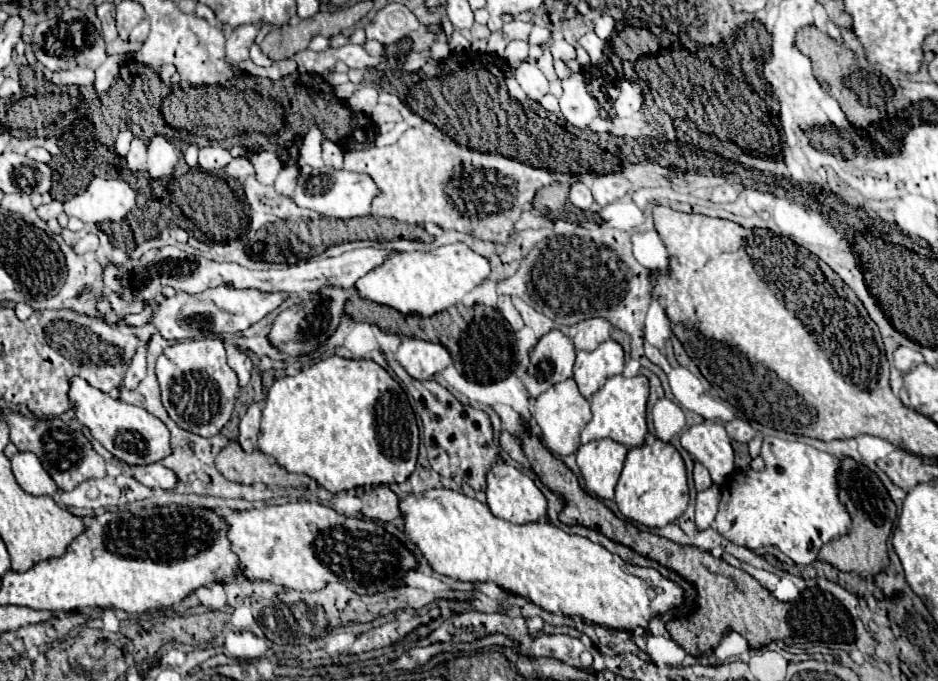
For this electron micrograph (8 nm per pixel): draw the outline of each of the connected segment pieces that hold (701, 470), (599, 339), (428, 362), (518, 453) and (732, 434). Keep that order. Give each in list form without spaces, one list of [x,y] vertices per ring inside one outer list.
[[[698,461],[694,463],[694,483],[696,483],[698,491],[704,491],[704,489],[708,489],[712,485],[708,469],[702,463],[698,463]]]
[[[602,317],[584,319],[576,323],[576,331],[572,337],[574,347],[582,351],[594,351],[598,345],[610,339],[610,331],[612,331],[612,325],[608,319],[602,319]]]
[[[402,337],[402,343],[394,355],[394,359],[414,377],[420,381],[432,379],[432,375],[440,373],[452,363],[450,353],[438,345],[438,343],[428,343],[422,339],[412,339],[412,337]]]
[[[502,433],[502,435],[500,435],[500,445],[502,445],[502,449],[504,449],[514,461],[518,461],[518,463],[524,461],[524,451],[522,451],[522,447],[520,447],[520,441],[518,441],[514,435]]]
[[[744,419],[728,421],[728,423],[724,423],[724,427],[726,427],[728,437],[734,439],[734,441],[740,441],[740,443],[750,443],[750,441],[754,439],[754,435],[756,435],[756,431],[754,431],[754,429],[750,427],[750,423],[744,421]]]

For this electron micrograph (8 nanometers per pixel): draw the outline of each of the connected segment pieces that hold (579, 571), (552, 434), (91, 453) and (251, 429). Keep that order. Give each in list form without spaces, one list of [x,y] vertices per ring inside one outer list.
[[[442,487],[430,489],[426,493],[410,493],[400,499],[400,511],[404,513],[406,521],[406,535],[420,547],[434,571],[458,581],[492,581],[510,593],[530,599],[544,611],[582,617],[596,625],[620,631],[634,631],[636,627],[642,627],[646,631],[650,619],[684,607],[686,591],[676,581],[662,577],[656,569],[630,565],[602,545],[592,543],[582,535],[570,535],[552,523],[514,525],[510,521],[498,519],[492,515],[486,503],[470,499],[460,491]]]
[[[566,379],[562,383],[556,383],[554,387],[550,387],[550,391],[544,391],[536,399],[534,417],[542,429],[540,437],[544,445],[556,455],[570,455],[576,453],[576,449],[580,447],[580,431],[592,419],[592,413],[590,413],[590,403],[582,399],[582,395],[578,395],[576,383],[572,379]]]
[[[10,409],[2,411],[2,419],[10,427],[10,441],[20,449],[20,451],[32,451],[42,467],[50,471],[50,477],[62,487],[62,491],[72,491],[76,489],[82,481],[88,479],[100,479],[106,475],[106,463],[104,459],[92,449],[90,441],[84,437],[82,431],[70,431],[64,421],[58,417],[52,419],[36,419],[36,417],[26,417],[22,413],[14,413]]]
[[[252,403],[240,421],[240,435],[238,435],[238,443],[246,453],[258,449],[256,445],[258,433],[260,433],[260,405]]]

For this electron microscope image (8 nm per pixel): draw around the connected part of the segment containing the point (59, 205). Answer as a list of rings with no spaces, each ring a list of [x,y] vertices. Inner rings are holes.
[[[52,200],[49,204],[44,204],[36,208],[36,214],[43,221],[57,217],[57,211],[60,211],[59,215],[63,212],[63,203],[58,200]]]

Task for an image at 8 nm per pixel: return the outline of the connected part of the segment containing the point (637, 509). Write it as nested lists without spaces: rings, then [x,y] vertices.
[[[660,439],[628,449],[628,457],[616,485],[616,503],[626,519],[638,521],[646,527],[664,527],[676,521],[688,507],[686,467],[680,453]]]

